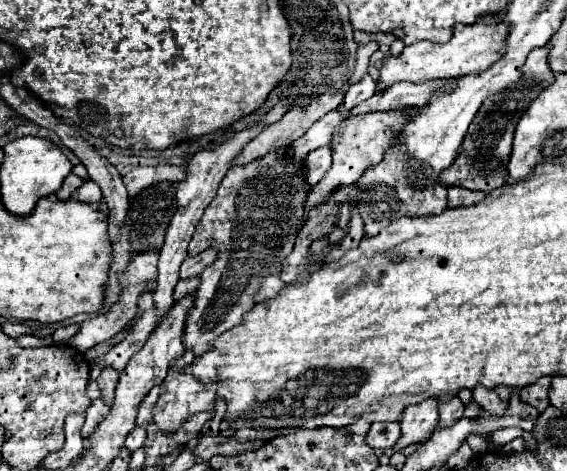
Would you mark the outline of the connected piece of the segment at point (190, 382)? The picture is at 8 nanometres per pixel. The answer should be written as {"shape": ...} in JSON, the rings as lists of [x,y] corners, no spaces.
{"shape":[[[171,367],[165,381],[161,383],[161,395],[153,409],[155,423],[161,431],[175,431],[193,413],[213,409],[215,393],[217,381],[207,385],[193,375]]]}

